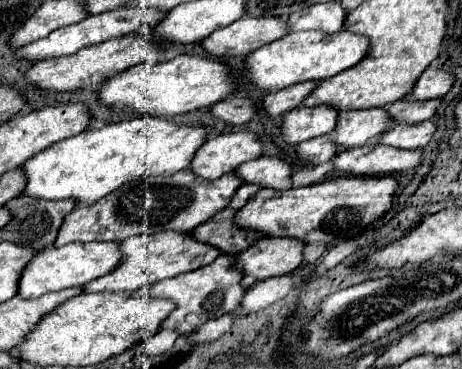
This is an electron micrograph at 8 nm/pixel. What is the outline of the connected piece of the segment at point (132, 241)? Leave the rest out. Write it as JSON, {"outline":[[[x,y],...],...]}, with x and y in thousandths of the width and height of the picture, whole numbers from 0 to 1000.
{"outline":[[[346,626],[338,637],[290,637],[255,659],[264,680],[264,707],[251,718],[247,734],[221,745],[221,756],[203,756],[177,778],[182,794],[212,794],[212,789],[242,789],[242,794],[286,794],[294,783],[333,772],[351,756],[381,751],[390,740],[407,740],[416,729],[433,729],[459,713],[476,680],[459,664],[433,659],[416,648],[407,631],[390,626]]]}

